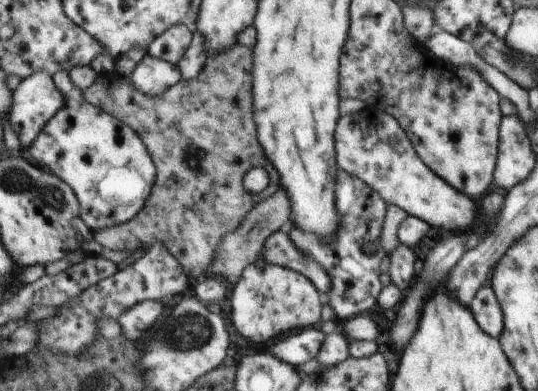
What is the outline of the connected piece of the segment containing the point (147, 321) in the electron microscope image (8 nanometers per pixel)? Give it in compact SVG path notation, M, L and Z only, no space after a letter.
M147 300L134 305L118 317L123 335L126 335L129 341L140 341L144 331L148 331L162 317L164 309L166 305L162 301Z

